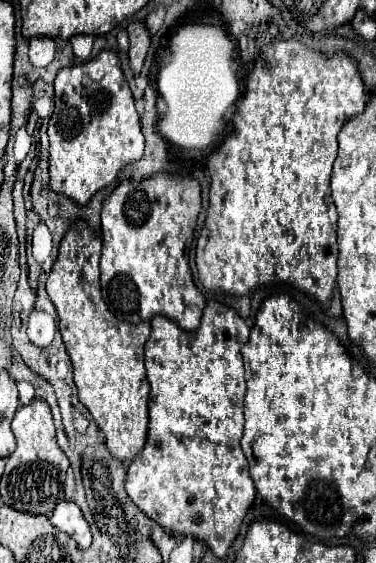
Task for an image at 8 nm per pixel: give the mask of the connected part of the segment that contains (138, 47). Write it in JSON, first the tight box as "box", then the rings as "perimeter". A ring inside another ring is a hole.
{"box":[126,20,150,74],"perimeter":[[[130,20],[126,28],[128,28],[128,36],[130,36],[130,50],[128,50],[130,68],[134,74],[140,74],[146,52],[150,48],[150,34],[148,34],[148,28],[144,26],[144,22],[138,22],[138,20]]]}

